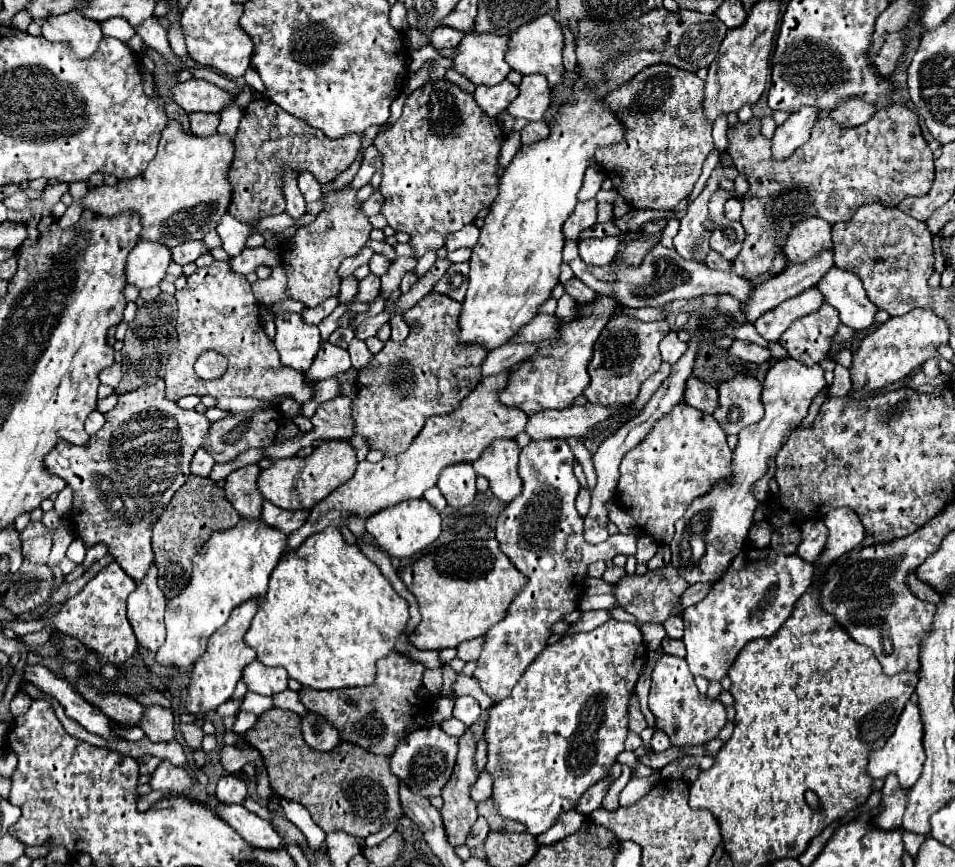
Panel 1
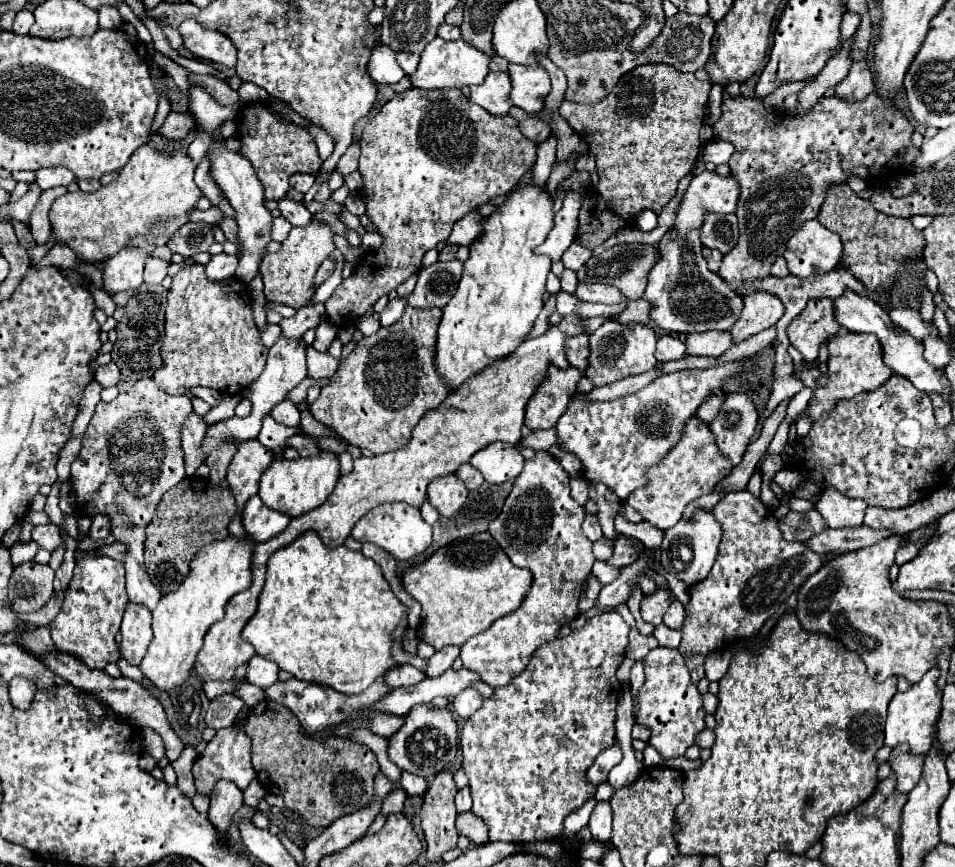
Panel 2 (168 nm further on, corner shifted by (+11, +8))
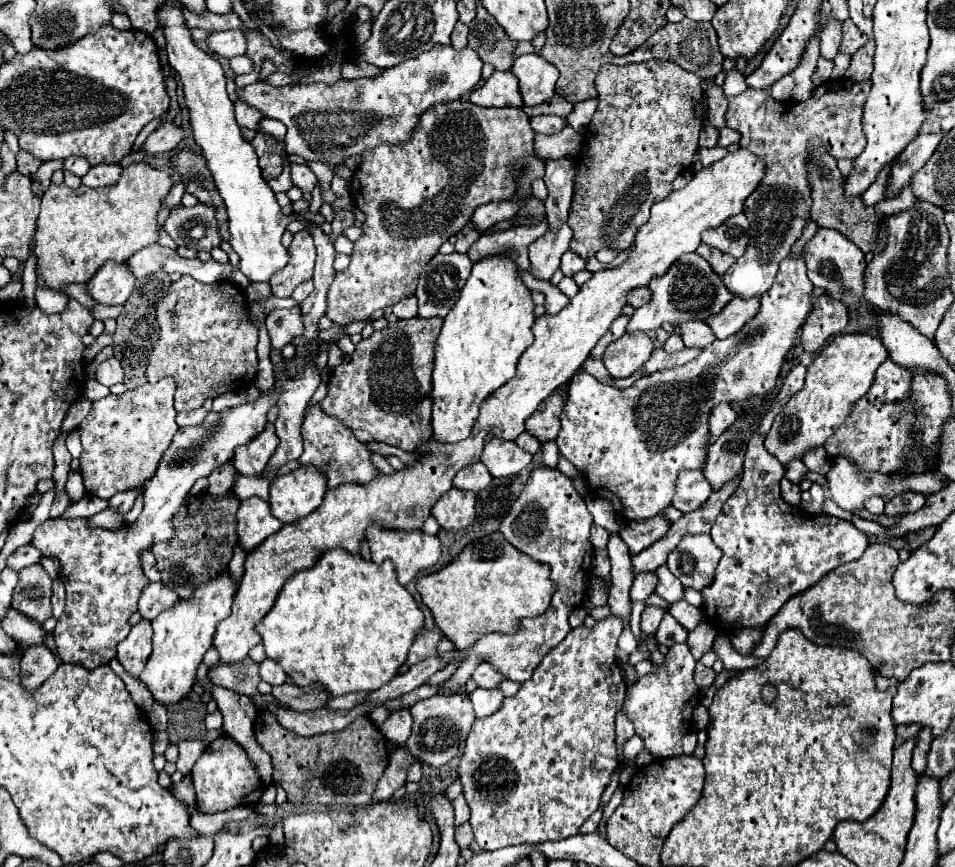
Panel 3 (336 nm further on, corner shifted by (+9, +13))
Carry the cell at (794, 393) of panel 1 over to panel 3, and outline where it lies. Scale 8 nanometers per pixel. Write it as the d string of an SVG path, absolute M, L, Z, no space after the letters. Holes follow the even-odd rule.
M687 535L669 555L667 565L683 587L703 591L713 583L719 559L721 549L709 535Z

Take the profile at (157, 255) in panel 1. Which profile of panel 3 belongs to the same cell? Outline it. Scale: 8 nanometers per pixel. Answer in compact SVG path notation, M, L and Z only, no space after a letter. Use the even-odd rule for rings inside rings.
M105 263L87 283L89 295L101 305L123 305L135 287L135 277L125 263Z

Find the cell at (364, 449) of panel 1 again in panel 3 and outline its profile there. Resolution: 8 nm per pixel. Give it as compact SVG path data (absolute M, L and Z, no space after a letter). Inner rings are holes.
M319 403L309 407L305 415L305 423L301 429L303 437L303 455L299 457L301 467L315 467L321 471L327 479L327 489L337 489L339 485L345 483L359 483L365 485L373 479L377 479L379 469L371 461L371 451L367 449L365 443L361 443L349 427L345 427L337 418L327 415Z

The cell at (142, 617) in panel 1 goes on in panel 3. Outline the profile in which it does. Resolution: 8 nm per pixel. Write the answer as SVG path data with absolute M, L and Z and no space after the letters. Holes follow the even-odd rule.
M141 619L137 625L133 625L129 637L117 645L117 661L133 677L139 677L145 669L151 655L151 635L151 623Z

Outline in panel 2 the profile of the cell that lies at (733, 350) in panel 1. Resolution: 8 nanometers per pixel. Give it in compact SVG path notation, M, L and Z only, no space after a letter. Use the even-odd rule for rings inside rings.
M691 332L687 334L687 354L691 356L721 356L735 340L729 332Z

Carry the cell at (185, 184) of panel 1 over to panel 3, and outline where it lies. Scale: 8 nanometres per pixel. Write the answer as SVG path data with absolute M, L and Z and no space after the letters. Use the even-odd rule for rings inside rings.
M135 163L123 169L121 179L113 187L91 189L81 185L79 189L69 189L67 185L51 183L43 195L33 241L33 253L37 257L37 275L41 275L43 285L53 291L61 291L69 283L87 283L105 261L127 261L145 245L157 243L157 211L161 209L161 201L169 193L171 185L173 181L165 171L157 171L147 163Z

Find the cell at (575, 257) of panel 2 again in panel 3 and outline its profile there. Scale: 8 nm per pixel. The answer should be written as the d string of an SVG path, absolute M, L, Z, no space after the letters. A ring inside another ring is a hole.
M569 251L561 257L561 271L567 277L573 277L581 269L585 269L585 259L581 259L581 257L577 257L575 253L569 253Z

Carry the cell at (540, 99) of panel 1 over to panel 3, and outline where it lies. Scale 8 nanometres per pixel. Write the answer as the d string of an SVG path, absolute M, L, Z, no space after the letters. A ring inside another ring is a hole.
M521 55L515 59L513 73L519 79L523 103L533 107L555 95L555 81L559 79L559 71L555 65L545 61L541 55Z

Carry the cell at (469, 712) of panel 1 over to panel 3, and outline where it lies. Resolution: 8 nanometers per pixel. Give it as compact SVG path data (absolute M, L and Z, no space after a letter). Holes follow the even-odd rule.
M475 689L471 695L477 717L489 717L501 709L505 695L499 689Z

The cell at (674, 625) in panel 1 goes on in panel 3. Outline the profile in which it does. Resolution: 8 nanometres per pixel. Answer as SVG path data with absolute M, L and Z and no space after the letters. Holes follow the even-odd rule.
M677 601L677 603L673 603L669 613L671 613L687 631L693 631L697 625L701 625L701 623L705 621L705 611L689 605L687 601Z

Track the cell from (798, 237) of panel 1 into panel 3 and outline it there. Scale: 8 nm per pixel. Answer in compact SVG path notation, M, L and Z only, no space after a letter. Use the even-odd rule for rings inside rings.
M819 229L815 237L805 245L805 263L807 263L807 275L811 283L819 289L823 289L831 299L841 301L847 307L849 317L855 317L861 331L877 329L877 305L867 301L863 297L863 277L865 277L865 255L863 251L849 239L845 239L841 233L833 229Z

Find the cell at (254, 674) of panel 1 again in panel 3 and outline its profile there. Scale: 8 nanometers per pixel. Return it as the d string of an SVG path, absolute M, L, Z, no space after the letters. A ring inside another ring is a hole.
M265 659L261 663L261 679L267 681L269 685L283 685L287 681L287 675L285 675L283 667L277 665L277 661Z

